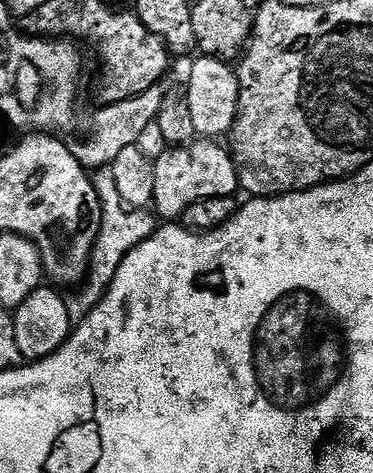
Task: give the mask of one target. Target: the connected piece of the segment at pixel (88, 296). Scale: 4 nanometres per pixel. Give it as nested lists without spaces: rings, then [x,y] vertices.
[[[109,169],[94,172],[95,188],[97,189],[98,200],[101,201],[102,221],[98,231],[97,241],[91,251],[91,265],[88,267],[88,274],[81,288],[73,294],[74,297],[67,299],[66,308],[69,312],[70,323],[73,327],[79,326],[81,321],[88,316],[88,313],[103,299],[108,285],[112,283],[121,261],[137,245],[150,239],[152,233],[157,230],[156,216],[146,208],[132,208],[129,210],[122,201],[113,173]]]

